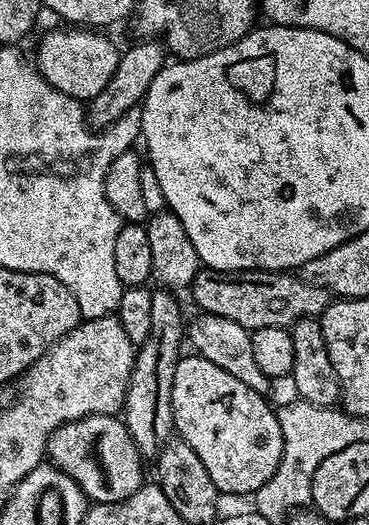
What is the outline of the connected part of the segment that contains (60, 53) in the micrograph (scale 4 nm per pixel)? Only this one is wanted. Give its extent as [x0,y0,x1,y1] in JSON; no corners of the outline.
[37,26,121,102]

